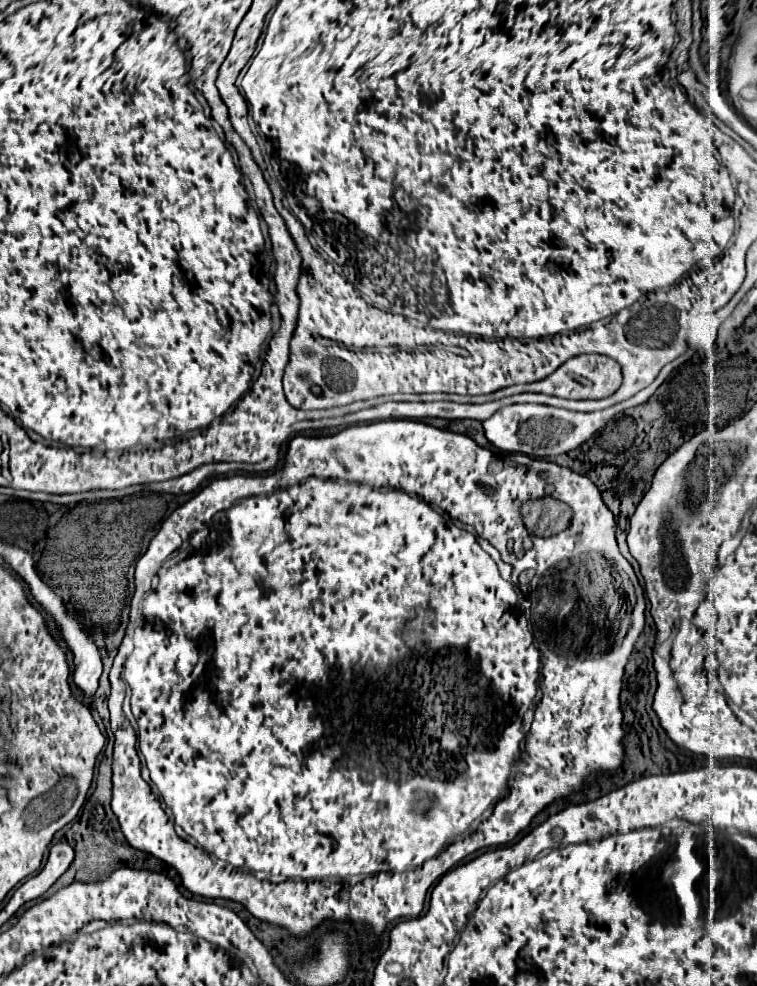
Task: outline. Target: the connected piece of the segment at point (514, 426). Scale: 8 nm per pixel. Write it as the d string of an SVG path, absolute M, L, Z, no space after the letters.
M679 360L665 366L661 370L661 374L655 378L655 382L651 386L647 386L645 390L641 390L639 394L635 394L633 398L619 402L611 408L599 410L599 412L589 412L589 414L581 414L581 412L571 412L571 410L563 410L563 408L553 408L553 406L541 406L541 404L511 404L511 406L503 406L499 412L495 412L491 418L483 420L483 430L487 440L503 450L503 452L521 452L533 458L545 458L545 456L557 456L557 454L565 454L577 446L581 446L585 440L589 440L597 430L601 430L617 412L625 410L625 408L633 408L639 406L643 402L649 400L649 396L653 396L653 392L663 384L663 380L669 376L669 372L679 366Z

